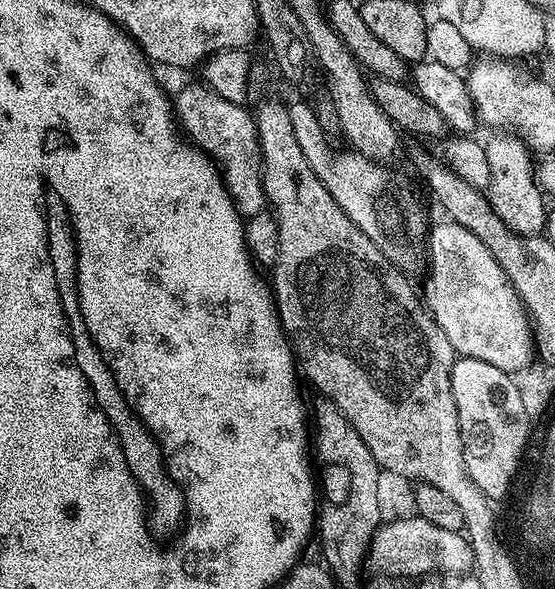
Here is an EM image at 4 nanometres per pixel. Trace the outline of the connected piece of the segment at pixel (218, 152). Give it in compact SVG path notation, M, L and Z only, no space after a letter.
M205 84L186 86L178 95L173 95L172 109L181 133L203 154L214 159L226 191L234 207L243 219L249 220L263 213L267 205L262 183L262 153L256 132L254 115L245 105L224 100L215 90Z

